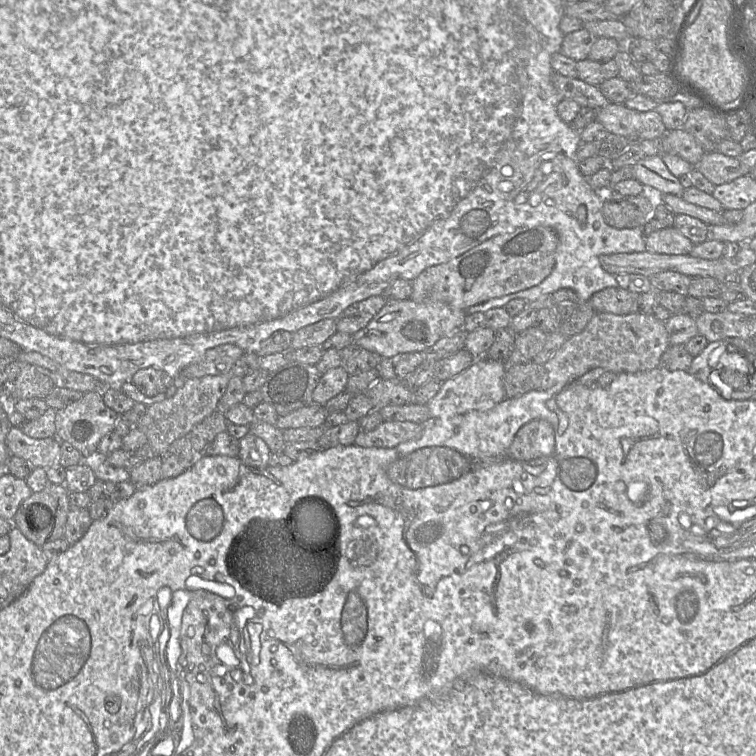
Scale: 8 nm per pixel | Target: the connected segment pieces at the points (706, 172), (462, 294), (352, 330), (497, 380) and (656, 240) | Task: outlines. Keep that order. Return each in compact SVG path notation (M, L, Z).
M707 152L693 166L715 186L729 183L746 174L751 175L738 158L732 158L718 152Z
M543 225L522 226L500 234L447 262L423 270L414 280L411 300L444 302L468 309L492 298L513 294L539 285L555 266L559 237L554 228Z
M380 294L351 304L335 319L337 331L354 335L371 321L386 302L386 296Z
M477 358L460 374L442 382L438 393L427 403L430 419L449 419L470 411L486 411L501 403L505 397L503 377L506 362Z
M675 227L664 228L645 237L646 251L656 254L686 255L694 244Z

